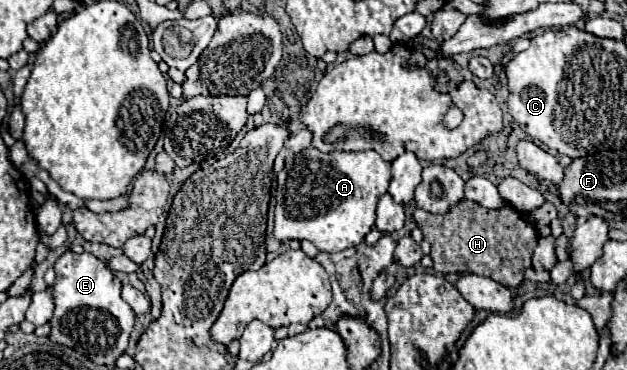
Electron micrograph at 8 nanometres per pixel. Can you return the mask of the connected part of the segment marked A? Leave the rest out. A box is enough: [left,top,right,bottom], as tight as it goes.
[275,149,391,253]

